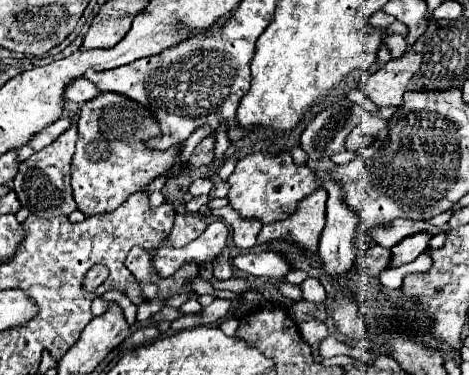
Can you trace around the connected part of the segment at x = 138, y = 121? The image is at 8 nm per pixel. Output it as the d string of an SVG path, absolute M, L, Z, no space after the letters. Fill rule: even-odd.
M99 93L93 101L81 105L77 129L79 139L71 163L71 187L79 211L85 215L113 211L153 179L171 173L183 149L183 145L173 145L165 151L147 147L147 141L161 135L159 121L151 109L143 109L141 103L121 93Z

